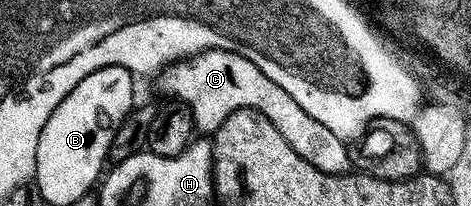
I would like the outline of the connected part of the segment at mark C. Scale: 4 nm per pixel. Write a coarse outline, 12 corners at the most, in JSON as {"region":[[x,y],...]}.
{"region":[[235,51],[157,76],[199,132],[259,111],[308,165],[351,170],[347,144]]}

